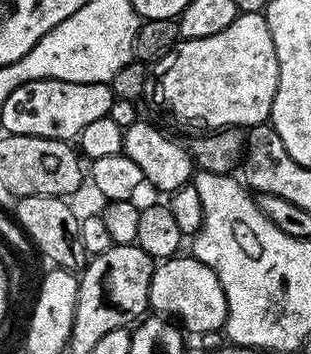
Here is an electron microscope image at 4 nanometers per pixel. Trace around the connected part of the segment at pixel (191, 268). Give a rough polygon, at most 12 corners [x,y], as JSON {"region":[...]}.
{"region":[[199,258],[155,265],[149,309],[194,336],[221,331],[228,300]]}

